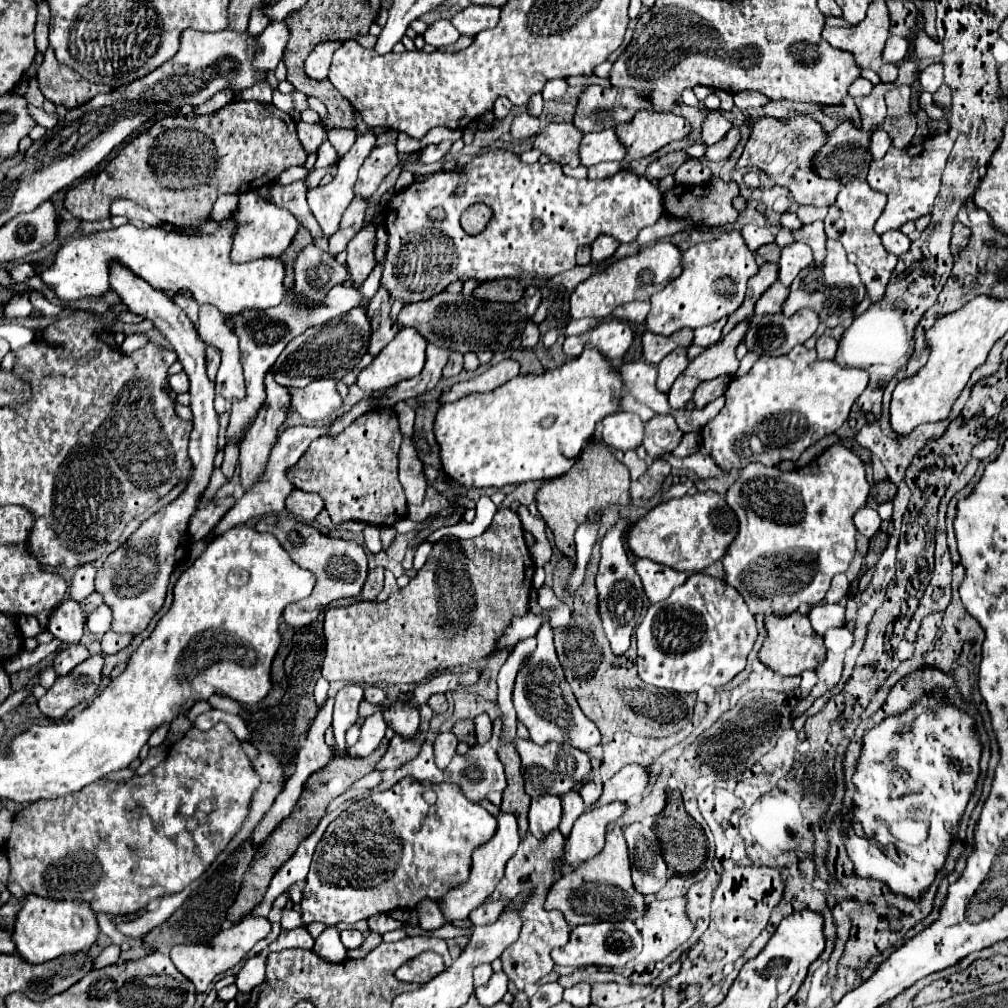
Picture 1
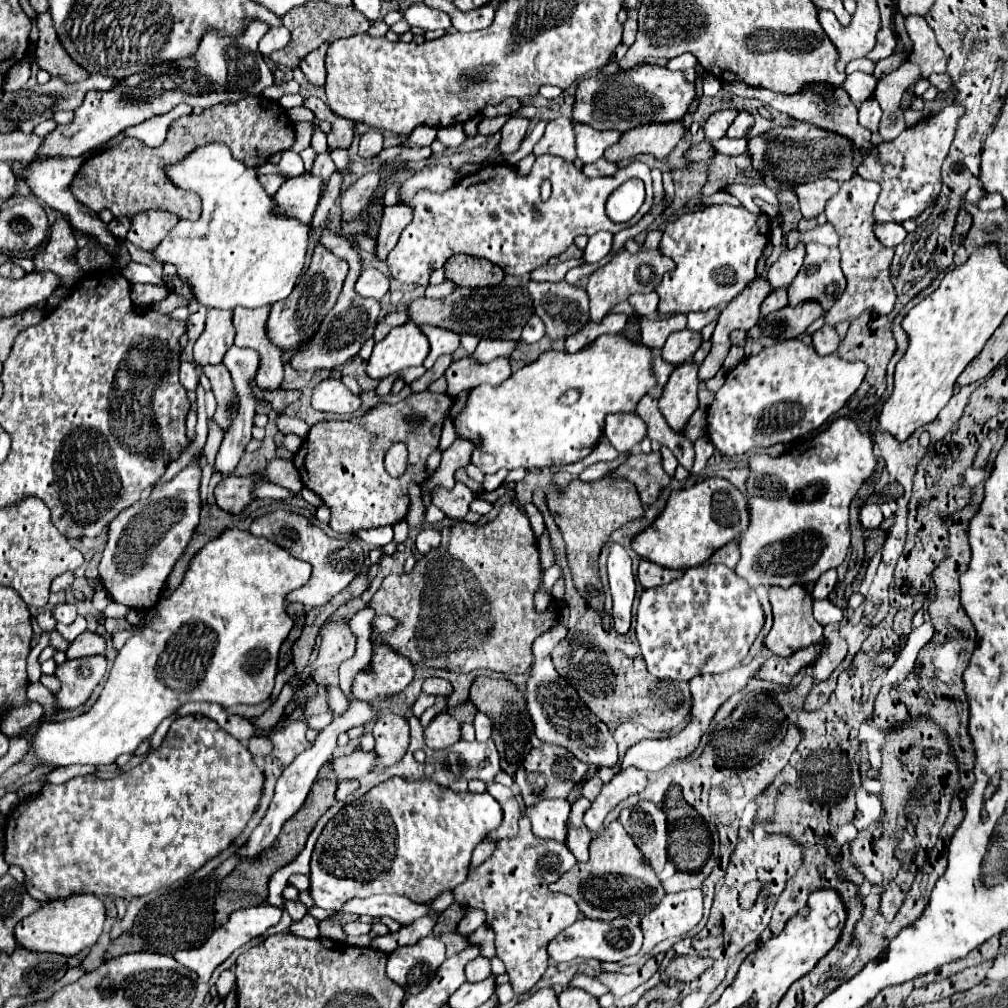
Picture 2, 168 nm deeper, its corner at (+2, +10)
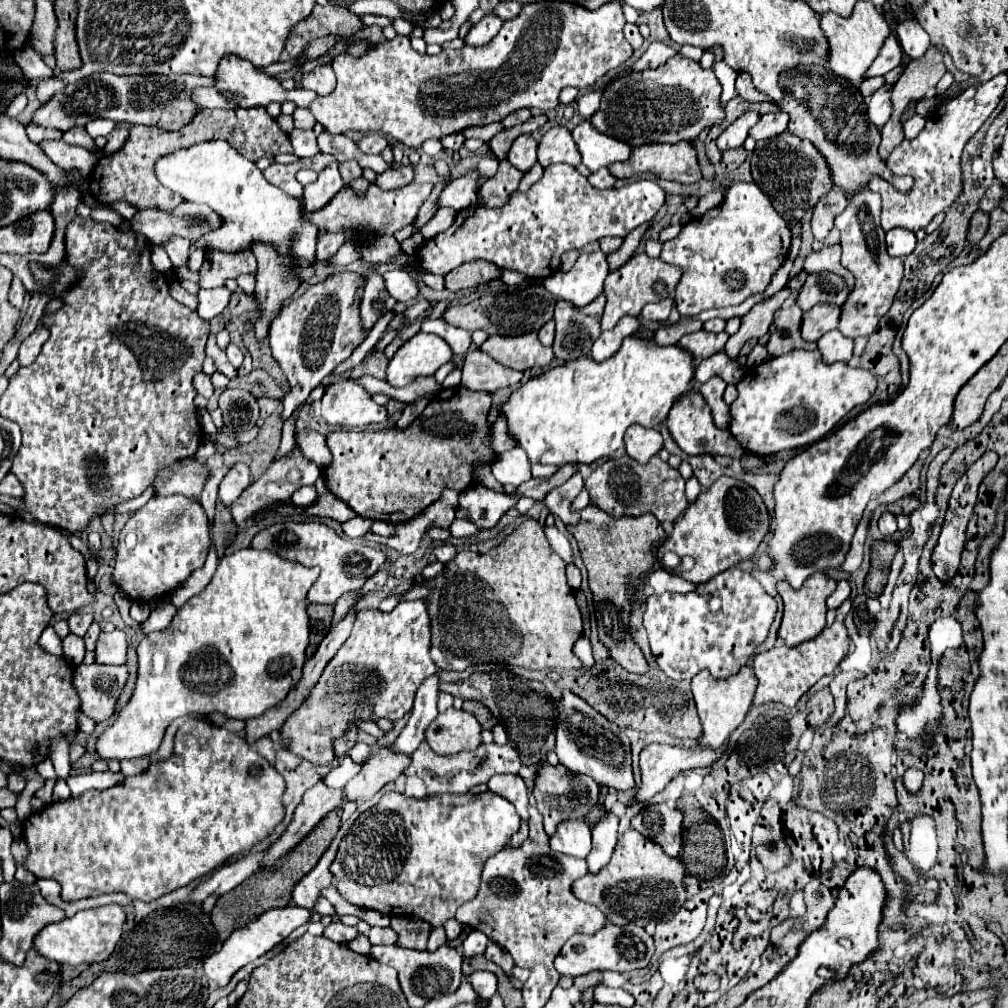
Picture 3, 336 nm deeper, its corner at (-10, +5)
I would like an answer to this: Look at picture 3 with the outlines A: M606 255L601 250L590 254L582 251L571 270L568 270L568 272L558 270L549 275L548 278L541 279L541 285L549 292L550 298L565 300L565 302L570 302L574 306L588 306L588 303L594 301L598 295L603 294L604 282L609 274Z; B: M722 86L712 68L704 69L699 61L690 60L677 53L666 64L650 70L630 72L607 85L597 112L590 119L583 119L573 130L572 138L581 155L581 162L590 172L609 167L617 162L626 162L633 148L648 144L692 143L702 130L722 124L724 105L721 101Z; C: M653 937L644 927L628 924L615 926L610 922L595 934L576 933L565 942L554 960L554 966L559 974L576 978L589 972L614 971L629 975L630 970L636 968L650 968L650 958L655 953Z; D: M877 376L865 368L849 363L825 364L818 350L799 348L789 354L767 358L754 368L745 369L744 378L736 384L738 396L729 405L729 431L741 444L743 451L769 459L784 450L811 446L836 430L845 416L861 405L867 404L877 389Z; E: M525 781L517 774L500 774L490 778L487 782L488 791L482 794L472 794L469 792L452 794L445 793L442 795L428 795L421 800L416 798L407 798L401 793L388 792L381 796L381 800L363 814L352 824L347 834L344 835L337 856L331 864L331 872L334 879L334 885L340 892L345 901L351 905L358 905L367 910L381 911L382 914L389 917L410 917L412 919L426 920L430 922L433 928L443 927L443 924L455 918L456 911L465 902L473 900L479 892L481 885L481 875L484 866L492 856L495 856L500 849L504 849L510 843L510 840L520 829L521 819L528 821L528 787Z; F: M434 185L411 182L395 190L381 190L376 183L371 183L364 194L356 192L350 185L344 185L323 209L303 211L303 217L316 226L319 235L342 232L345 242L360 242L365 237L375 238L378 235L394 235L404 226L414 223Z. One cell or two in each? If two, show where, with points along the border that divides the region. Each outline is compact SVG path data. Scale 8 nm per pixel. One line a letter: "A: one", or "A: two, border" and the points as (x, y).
A: one
B: two, border (589, 119), (600, 132), (624, 141), (632, 149)
C: one
D: one
E: two, border (488, 790), (503, 797), (521, 818)
F: one

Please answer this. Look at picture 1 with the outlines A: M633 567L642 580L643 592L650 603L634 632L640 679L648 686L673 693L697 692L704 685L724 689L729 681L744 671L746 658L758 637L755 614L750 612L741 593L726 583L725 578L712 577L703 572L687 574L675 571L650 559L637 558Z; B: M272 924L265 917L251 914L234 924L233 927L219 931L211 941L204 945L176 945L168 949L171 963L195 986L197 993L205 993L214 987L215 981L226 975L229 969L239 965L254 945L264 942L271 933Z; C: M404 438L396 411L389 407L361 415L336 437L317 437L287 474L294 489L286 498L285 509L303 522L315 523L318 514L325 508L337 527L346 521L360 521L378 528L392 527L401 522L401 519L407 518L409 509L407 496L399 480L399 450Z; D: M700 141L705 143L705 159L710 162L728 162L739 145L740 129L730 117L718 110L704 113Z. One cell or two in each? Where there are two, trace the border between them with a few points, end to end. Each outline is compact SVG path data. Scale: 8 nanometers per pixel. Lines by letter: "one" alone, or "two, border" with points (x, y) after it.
A: two, border (689, 574), (683, 583), (677, 586), (665, 598), (650, 604)
B: one
C: two, border (294, 488), (315, 492), (321, 498), (325, 507)
D: two, border (734, 123), (720, 140), (707, 146)

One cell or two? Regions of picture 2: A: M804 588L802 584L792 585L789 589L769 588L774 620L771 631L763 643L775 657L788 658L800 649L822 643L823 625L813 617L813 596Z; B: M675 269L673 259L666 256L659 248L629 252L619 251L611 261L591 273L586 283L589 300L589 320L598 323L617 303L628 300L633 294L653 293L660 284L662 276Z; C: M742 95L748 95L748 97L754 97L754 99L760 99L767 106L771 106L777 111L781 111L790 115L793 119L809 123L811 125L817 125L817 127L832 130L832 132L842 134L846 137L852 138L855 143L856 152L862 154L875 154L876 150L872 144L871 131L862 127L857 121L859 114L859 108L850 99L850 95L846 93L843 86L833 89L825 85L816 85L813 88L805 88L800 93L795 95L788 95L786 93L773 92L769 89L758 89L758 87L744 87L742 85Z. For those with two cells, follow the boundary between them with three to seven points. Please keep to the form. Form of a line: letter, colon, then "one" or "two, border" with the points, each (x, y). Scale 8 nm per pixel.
A: one
B: one
C: one

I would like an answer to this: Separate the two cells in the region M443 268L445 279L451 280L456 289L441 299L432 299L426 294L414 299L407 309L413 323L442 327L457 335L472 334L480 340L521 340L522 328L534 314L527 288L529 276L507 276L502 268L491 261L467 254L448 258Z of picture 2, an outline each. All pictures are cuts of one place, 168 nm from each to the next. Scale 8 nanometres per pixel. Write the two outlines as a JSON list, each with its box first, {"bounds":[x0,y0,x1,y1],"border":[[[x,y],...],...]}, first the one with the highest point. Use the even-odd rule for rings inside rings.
[{"bounds":[445,254,504,288],"border":[[[457,254],[445,262],[445,279],[449,279],[457,287],[481,288],[497,287],[504,281],[504,270],[491,261]]]},{"bounds":[407,276,534,340],"border":[[[504,276],[497,287],[457,287],[441,299],[432,299],[426,294],[408,305],[407,314],[416,325],[432,325],[457,333],[472,334],[477,339],[521,340],[522,328],[534,314],[532,298],[527,283],[529,276]]]}]

